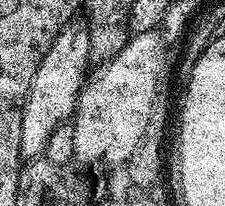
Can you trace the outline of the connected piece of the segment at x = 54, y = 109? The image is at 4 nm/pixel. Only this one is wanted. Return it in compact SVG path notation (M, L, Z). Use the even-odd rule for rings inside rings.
M67 27L60 35L56 35L44 59L40 59L40 67L36 67L32 87L28 87L28 99L24 103L24 123L20 123L20 155L23 159L43 156L52 133L61 125L67 124L78 108L78 95L88 80L86 61L91 56L85 28L74 28Z

